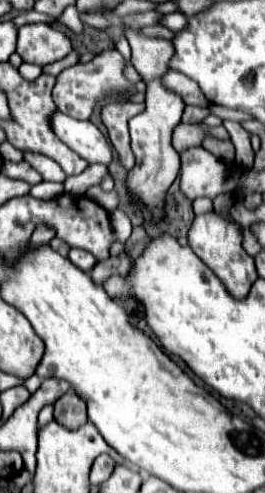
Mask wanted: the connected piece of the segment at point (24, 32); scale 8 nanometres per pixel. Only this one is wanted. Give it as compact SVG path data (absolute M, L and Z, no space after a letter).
M25 24L19 28L17 54L23 62L35 62L39 66L65 58L71 52L71 40L49 24Z

